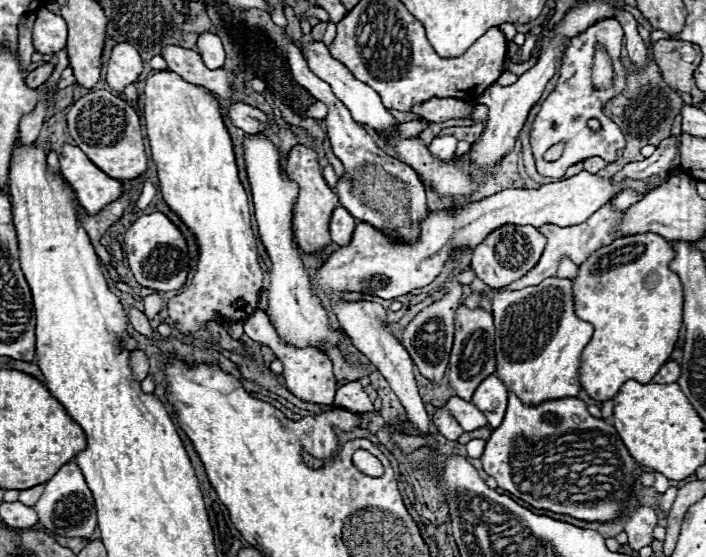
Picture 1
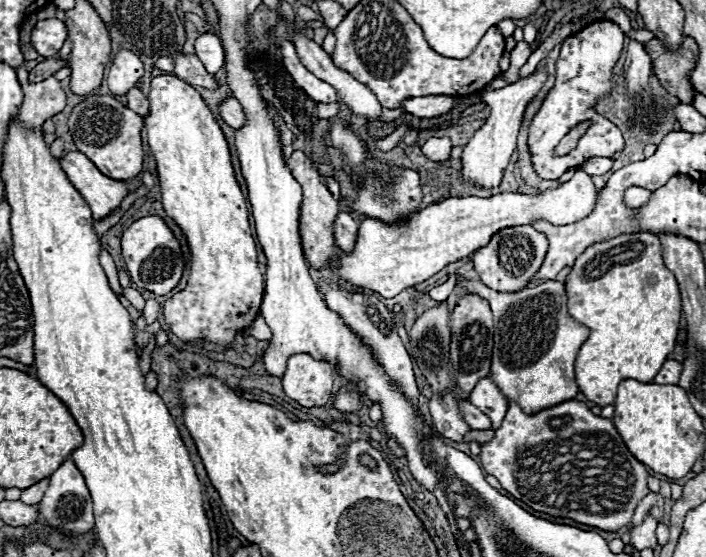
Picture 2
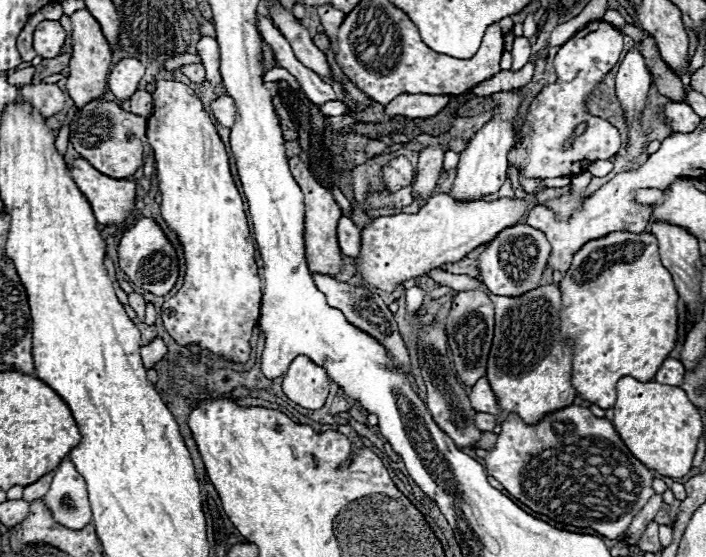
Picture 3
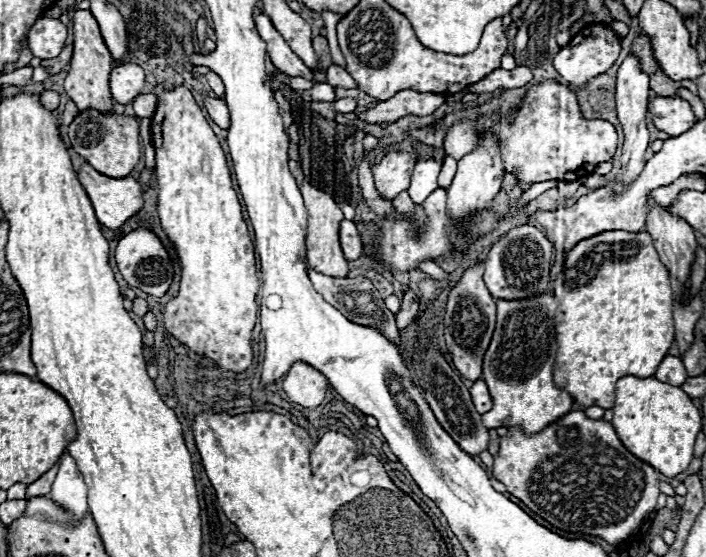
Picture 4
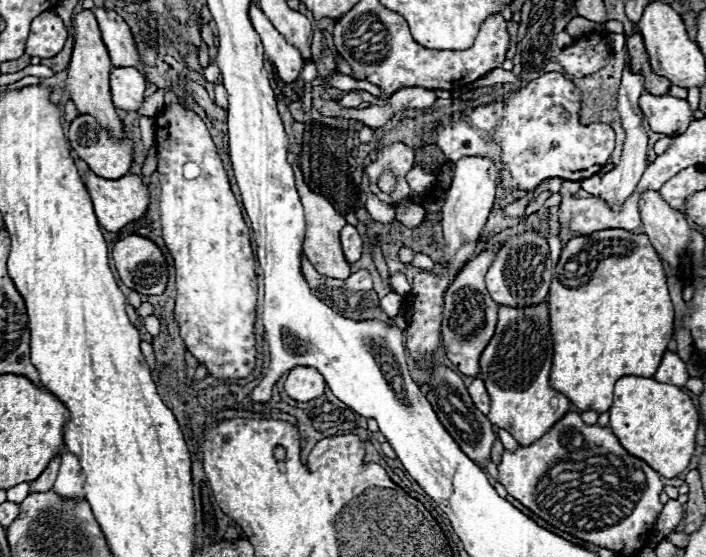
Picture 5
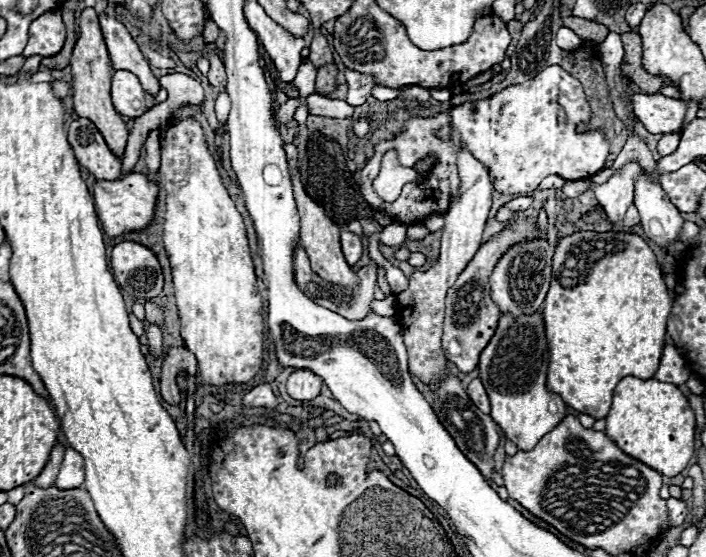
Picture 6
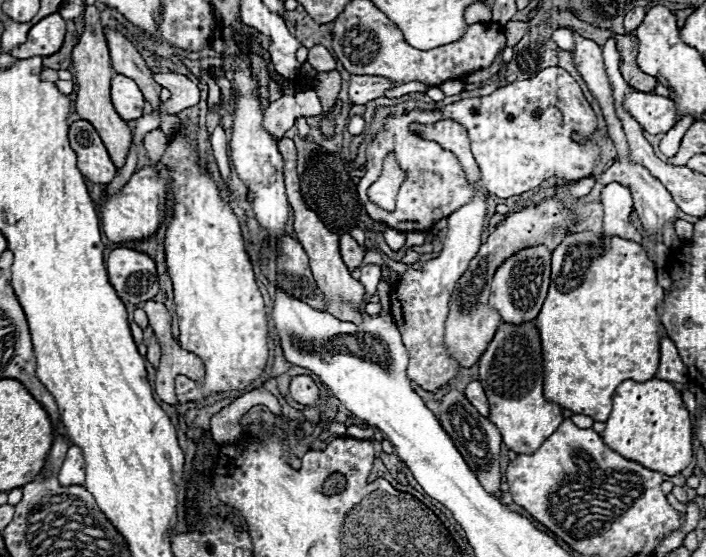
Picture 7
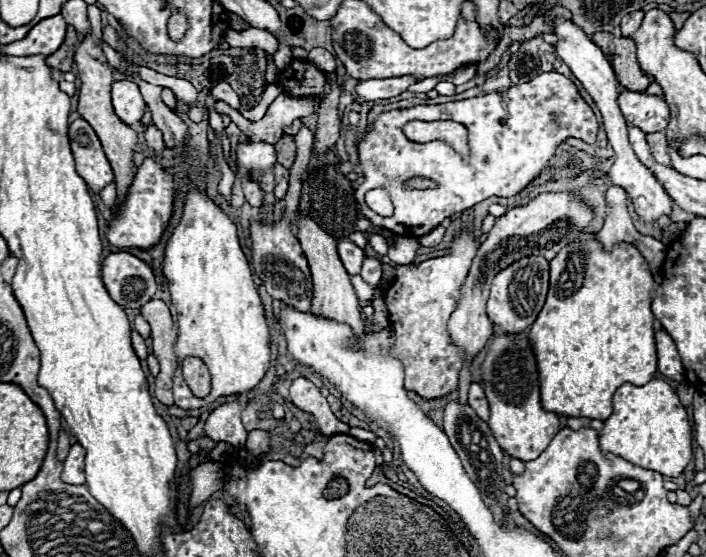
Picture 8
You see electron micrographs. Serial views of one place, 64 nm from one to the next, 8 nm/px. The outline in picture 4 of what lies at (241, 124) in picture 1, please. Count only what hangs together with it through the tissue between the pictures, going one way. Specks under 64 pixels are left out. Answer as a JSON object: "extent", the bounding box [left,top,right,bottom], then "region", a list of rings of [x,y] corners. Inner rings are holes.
{"extent":[204,96,230,128],"region":[[[204,96],[204,108],[208,110],[210,118],[212,118],[220,128],[228,128],[228,126],[230,126],[230,114],[228,114],[228,106],[226,106],[224,100]]]}

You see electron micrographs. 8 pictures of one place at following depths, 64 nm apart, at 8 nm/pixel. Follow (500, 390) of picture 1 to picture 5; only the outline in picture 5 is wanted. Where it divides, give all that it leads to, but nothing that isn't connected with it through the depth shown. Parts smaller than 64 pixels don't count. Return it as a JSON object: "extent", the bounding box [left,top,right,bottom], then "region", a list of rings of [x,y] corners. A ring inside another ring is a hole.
{"extent":[468,378,490,414],"region":[[[476,378],[476,380],[468,386],[468,392],[470,392],[476,408],[478,408],[480,412],[488,414],[488,412],[490,412],[490,398],[488,398],[488,392],[486,392],[486,388],[484,388],[484,382],[482,382],[480,378]]]}

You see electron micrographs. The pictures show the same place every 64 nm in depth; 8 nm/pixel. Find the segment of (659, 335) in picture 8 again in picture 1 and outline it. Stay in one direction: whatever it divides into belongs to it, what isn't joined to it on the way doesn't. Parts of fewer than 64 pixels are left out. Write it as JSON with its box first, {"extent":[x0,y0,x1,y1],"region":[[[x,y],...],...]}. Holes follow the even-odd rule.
{"extent":[652,362,680,384],"region":[[[666,362],[660,372],[652,378],[654,384],[672,384],[680,378],[680,366],[676,362]]]}

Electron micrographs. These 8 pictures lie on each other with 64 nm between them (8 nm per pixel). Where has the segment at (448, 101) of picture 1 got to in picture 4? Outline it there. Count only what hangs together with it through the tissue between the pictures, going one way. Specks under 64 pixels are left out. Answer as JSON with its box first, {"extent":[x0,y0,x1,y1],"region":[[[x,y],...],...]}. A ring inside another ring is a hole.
{"extent":[360,90,444,124],"region":[[[400,90],[386,102],[378,102],[374,108],[360,112],[360,120],[368,124],[390,124],[406,114],[428,116],[444,102],[442,94],[432,92],[414,92],[414,90]]]}

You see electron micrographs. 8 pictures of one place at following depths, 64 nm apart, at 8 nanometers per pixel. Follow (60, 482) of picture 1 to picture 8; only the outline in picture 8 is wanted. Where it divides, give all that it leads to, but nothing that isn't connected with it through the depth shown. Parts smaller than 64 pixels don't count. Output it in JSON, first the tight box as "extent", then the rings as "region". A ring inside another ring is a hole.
{"extent":[62,444,86,486],"region":[[[74,444],[70,448],[68,458],[64,460],[62,480],[66,484],[74,484],[74,486],[80,486],[86,482],[86,478],[84,478],[84,448],[80,444]]]}

